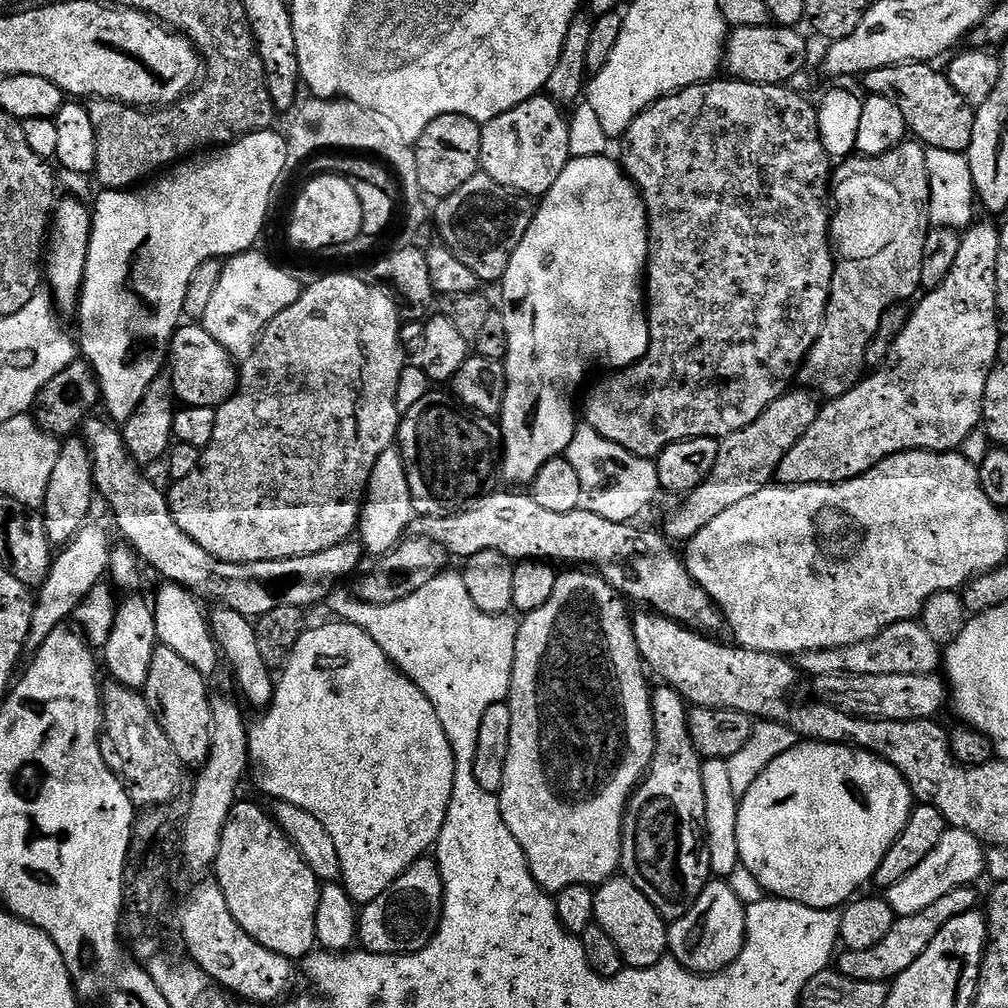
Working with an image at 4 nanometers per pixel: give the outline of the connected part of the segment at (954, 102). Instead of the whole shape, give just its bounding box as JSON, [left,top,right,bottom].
[862,62,976,153]

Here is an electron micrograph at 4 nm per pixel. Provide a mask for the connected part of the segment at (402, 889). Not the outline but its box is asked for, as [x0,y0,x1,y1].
[359,858,444,956]

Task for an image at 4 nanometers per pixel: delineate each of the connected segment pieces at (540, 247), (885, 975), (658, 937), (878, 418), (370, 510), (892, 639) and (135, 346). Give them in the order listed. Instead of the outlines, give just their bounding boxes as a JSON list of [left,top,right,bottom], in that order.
[[498,154,650,486],[838,887,977,982],[594,874,669,968],[776,223,1001,484],[358,447,414,558],[798,620,942,677],[78,130,287,426]]

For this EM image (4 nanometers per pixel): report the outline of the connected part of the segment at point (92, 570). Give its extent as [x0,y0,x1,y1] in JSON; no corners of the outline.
[27,523,114,649]

